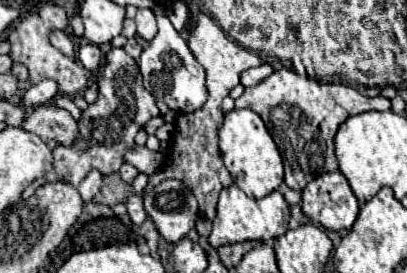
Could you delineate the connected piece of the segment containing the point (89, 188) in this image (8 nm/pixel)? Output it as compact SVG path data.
M93 169L91 175L87 175L87 177L79 183L77 189L79 189L79 193L81 193L81 197L83 197L85 203L89 203L89 201L95 197L95 193L99 193L101 179L103 179L103 175L101 175L97 169Z

